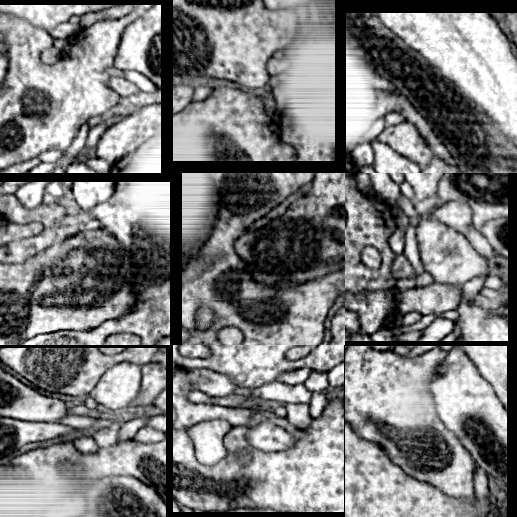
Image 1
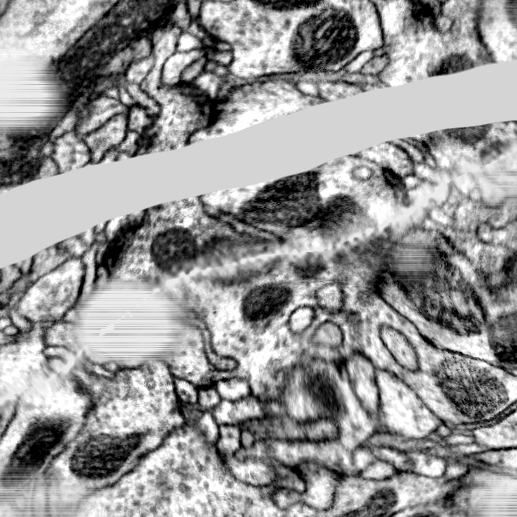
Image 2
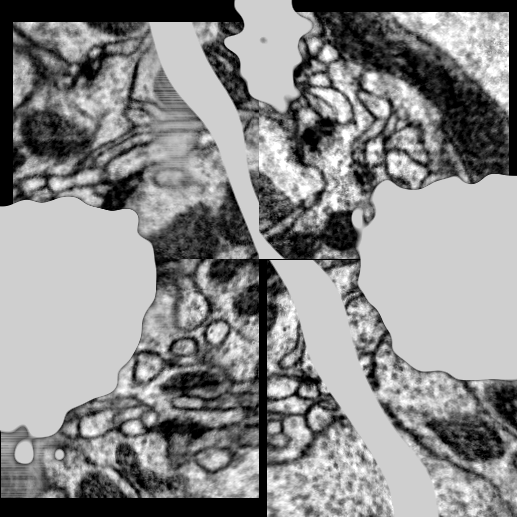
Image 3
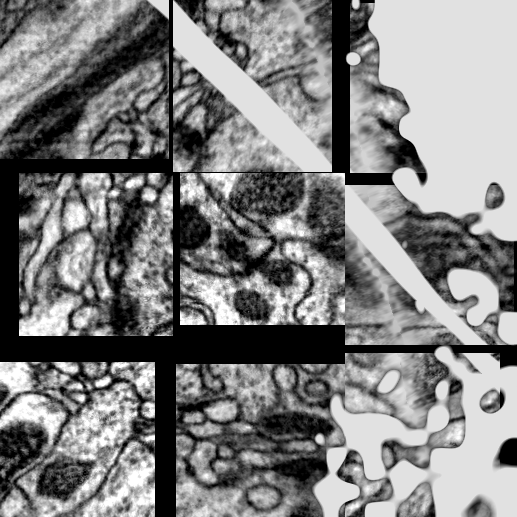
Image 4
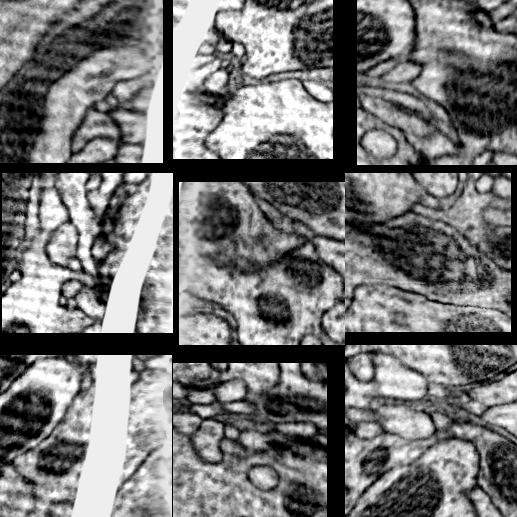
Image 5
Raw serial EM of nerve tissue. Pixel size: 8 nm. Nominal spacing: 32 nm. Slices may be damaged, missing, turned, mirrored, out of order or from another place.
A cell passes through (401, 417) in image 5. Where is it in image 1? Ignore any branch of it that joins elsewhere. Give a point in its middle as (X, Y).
(103, 438)

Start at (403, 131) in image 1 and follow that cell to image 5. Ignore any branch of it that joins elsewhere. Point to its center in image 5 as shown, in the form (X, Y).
(98, 126)

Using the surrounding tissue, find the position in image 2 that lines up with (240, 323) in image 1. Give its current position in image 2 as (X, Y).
(294, 304)

